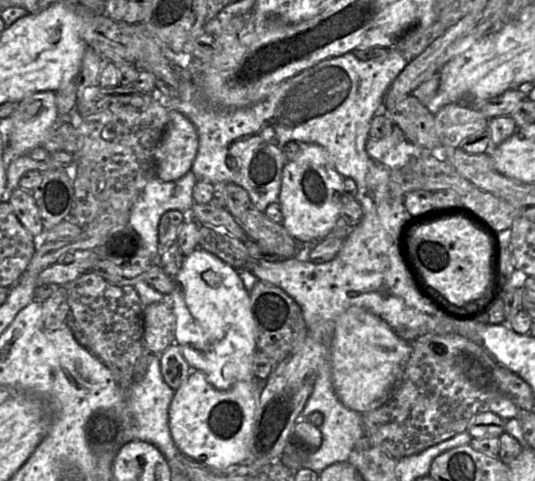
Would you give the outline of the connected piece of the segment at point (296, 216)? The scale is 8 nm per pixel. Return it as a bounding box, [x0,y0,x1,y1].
[278,143,345,244]

